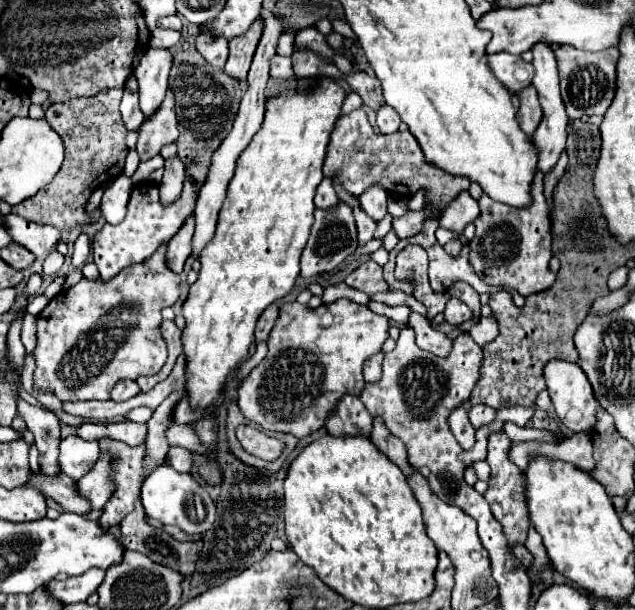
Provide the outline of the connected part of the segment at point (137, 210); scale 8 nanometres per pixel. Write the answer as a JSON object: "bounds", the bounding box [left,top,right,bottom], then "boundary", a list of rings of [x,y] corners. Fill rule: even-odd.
{"bounds":[93,177,197,281],"boundary":[[[193,177],[185,179],[181,197],[171,205],[161,205],[159,185],[155,185],[151,181],[137,183],[131,193],[131,199],[129,199],[125,219],[119,225],[105,225],[103,231],[97,233],[93,239],[93,257],[95,257],[95,263],[101,271],[101,281],[109,281],[121,269],[149,259],[157,251],[159,245],[169,243],[171,237],[191,217],[191,213],[195,209],[195,201],[197,201],[195,195],[197,193],[195,193],[195,179]]]}

